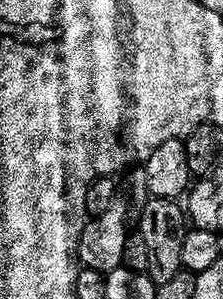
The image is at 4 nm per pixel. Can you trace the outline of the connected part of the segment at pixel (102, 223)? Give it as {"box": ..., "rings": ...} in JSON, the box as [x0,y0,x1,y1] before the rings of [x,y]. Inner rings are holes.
{"box":[78,167,150,273],"rings":[[[131,167],[118,180],[116,198],[112,198],[111,204],[108,205],[108,210],[104,210],[104,214],[91,216],[87,219],[84,230],[78,239],[79,265],[83,268],[100,270],[105,273],[123,267],[124,242],[128,242],[128,234],[132,234],[137,229],[140,214],[150,197],[145,167]]]}

